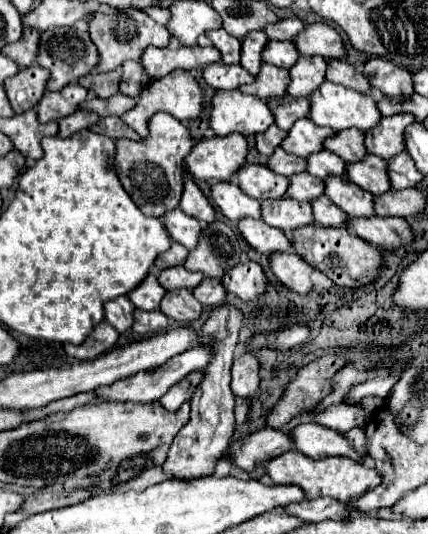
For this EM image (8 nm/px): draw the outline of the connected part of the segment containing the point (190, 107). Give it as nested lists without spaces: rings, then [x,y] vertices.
[[[174,69],[160,79],[150,79],[148,85],[136,97],[136,105],[130,111],[126,111],[120,119],[128,127],[132,127],[140,137],[146,137],[148,135],[148,119],[158,111],[166,111],[180,121],[190,121],[192,117],[200,115],[200,111],[202,111],[202,91],[200,91],[200,85],[196,83],[196,79],[188,71]]]

